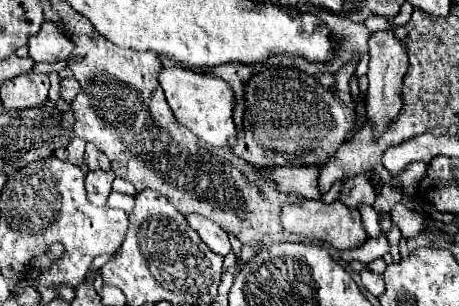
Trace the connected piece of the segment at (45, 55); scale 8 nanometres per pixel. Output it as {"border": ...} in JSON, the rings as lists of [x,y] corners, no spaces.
{"border":[[[45,21],[41,31],[29,37],[29,55],[33,61],[63,61],[73,53],[73,43],[63,27],[55,21]]]}

